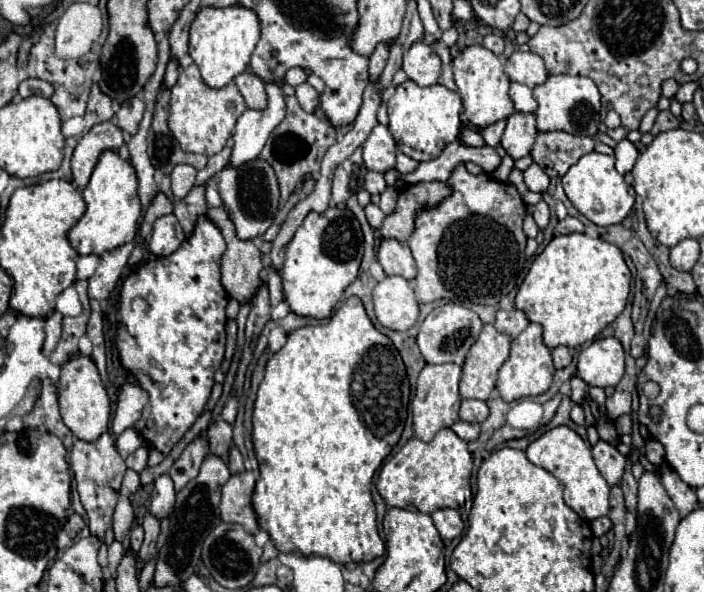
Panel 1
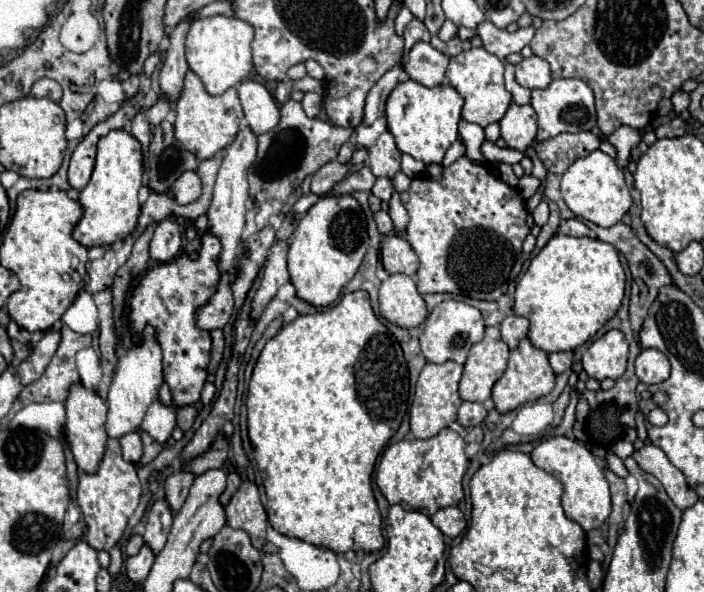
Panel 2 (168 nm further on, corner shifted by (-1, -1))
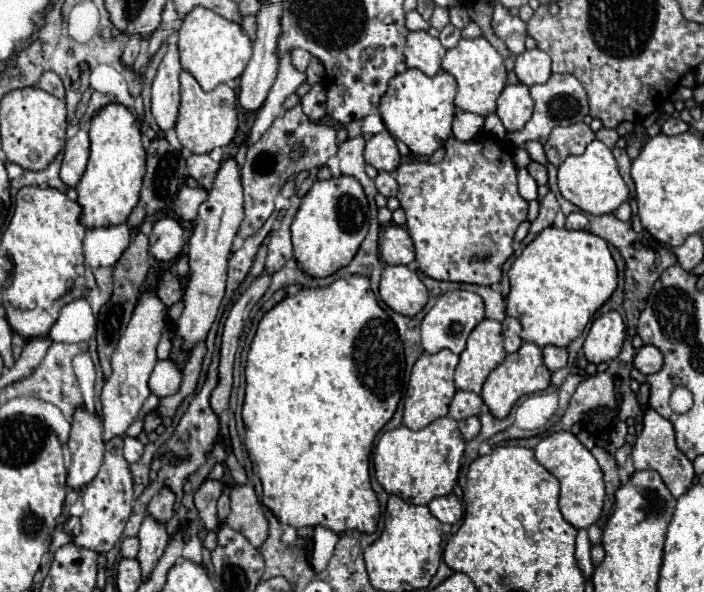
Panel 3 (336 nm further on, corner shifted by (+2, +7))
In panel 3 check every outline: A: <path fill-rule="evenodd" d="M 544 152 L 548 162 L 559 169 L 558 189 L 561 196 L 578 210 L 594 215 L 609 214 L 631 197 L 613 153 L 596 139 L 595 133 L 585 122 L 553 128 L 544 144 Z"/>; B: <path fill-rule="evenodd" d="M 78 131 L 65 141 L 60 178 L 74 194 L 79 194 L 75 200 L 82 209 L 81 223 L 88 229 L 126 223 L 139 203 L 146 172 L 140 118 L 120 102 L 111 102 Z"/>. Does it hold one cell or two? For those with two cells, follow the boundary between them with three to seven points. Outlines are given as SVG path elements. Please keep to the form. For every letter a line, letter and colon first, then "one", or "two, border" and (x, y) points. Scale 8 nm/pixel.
A: two, border (596, 139), (593, 139), (579, 154), (567, 156), (557, 166)
B: two, border (87, 126), (89, 154), (84, 172), (80, 176), (74, 191)

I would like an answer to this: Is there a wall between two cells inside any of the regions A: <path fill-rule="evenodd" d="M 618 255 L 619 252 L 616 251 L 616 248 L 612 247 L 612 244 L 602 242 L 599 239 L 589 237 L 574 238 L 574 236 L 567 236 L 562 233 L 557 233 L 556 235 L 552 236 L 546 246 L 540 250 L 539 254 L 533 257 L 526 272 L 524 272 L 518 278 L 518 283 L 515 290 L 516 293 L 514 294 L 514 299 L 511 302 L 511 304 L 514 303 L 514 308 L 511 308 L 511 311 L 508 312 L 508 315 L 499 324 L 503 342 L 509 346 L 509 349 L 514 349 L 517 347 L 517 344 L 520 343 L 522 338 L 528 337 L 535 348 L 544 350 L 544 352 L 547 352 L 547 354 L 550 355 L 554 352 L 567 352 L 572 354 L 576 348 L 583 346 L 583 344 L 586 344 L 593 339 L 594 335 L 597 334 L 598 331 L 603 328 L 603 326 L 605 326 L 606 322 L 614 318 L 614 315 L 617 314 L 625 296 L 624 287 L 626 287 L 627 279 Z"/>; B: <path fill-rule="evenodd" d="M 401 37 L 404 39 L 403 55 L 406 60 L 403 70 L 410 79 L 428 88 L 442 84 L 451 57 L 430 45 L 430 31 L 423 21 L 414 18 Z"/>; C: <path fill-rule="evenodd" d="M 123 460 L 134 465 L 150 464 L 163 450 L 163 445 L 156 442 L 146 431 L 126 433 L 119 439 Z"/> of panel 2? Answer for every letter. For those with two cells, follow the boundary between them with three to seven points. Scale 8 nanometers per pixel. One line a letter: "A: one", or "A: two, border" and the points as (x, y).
A: two, border (511, 311), (518, 315), (523, 315), (529, 322), (527, 336)
B: two, border (429, 43), (418, 41), (409, 50), (406, 59)
C: two, border (141, 434), (142, 453), (139, 464)

